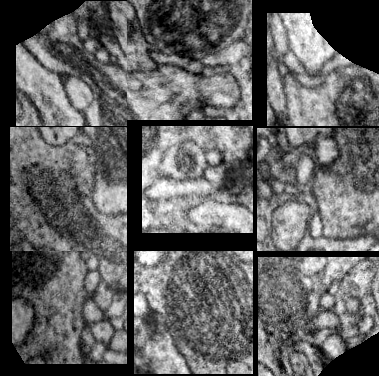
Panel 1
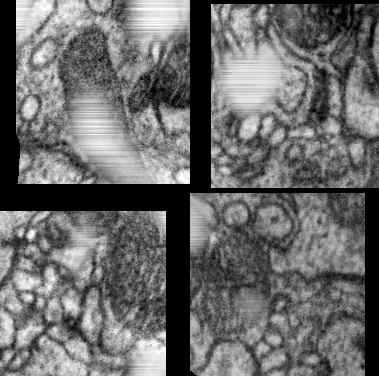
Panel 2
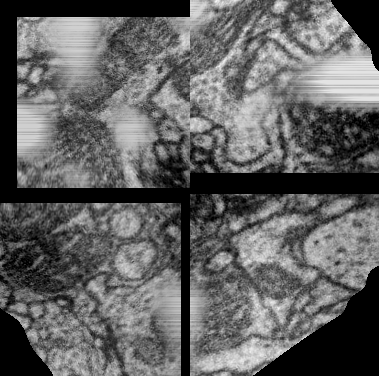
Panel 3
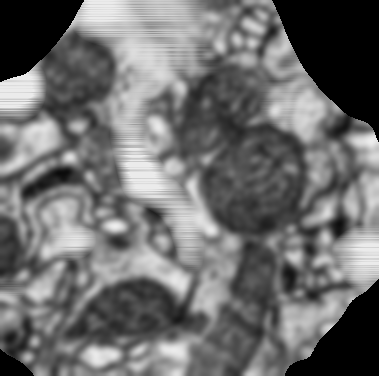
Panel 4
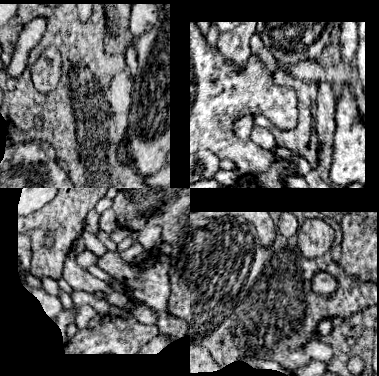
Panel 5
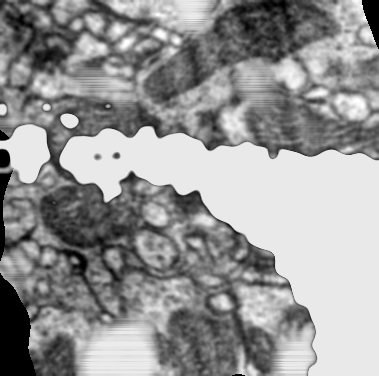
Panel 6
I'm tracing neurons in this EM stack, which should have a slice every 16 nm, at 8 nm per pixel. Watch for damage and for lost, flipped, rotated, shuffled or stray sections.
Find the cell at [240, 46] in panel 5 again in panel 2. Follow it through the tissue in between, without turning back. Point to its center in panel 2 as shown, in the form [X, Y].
[242, 26]

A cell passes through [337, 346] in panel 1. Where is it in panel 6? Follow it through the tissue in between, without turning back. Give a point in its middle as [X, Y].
[32, 249]

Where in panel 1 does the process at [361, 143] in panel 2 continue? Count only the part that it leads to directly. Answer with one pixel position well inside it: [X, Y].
[326, 149]

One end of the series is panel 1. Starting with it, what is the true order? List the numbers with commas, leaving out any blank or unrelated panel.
1, 5, 6, 3, 4, 2

